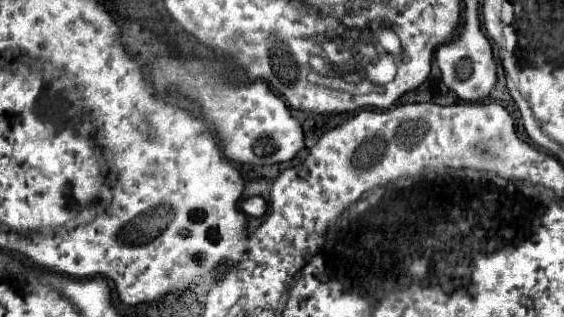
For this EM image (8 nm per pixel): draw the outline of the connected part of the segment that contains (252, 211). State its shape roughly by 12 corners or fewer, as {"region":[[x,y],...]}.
{"region":[[262,197],[242,201],[242,211],[250,217],[262,217],[268,203]]}

